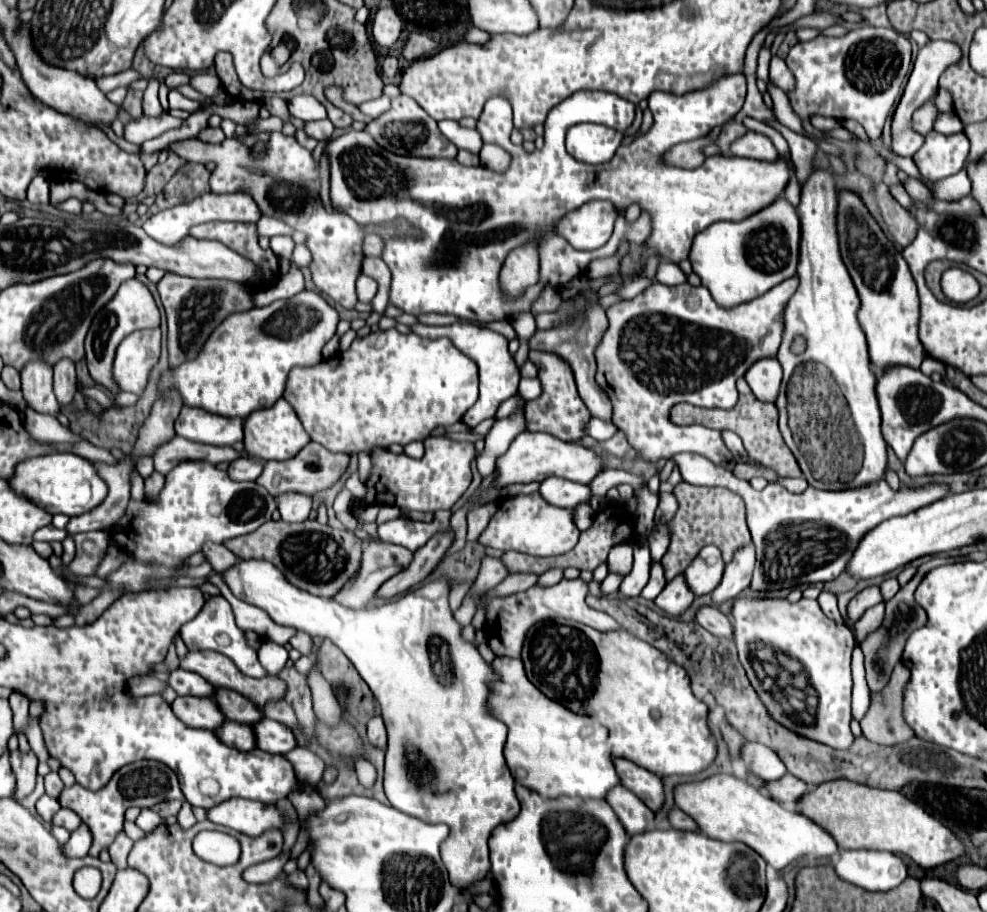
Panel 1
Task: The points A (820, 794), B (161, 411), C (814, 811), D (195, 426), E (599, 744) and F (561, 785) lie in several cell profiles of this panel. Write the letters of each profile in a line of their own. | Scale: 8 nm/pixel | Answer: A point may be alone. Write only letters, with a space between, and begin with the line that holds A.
A C
B
D
E F

